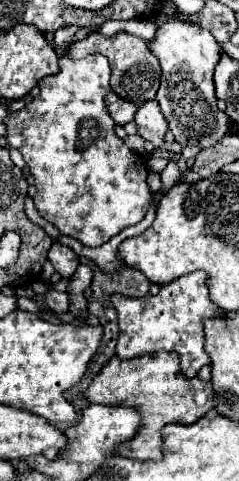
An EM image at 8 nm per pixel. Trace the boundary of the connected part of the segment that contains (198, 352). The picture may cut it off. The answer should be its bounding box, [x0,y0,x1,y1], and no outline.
[112,271,214,377]

